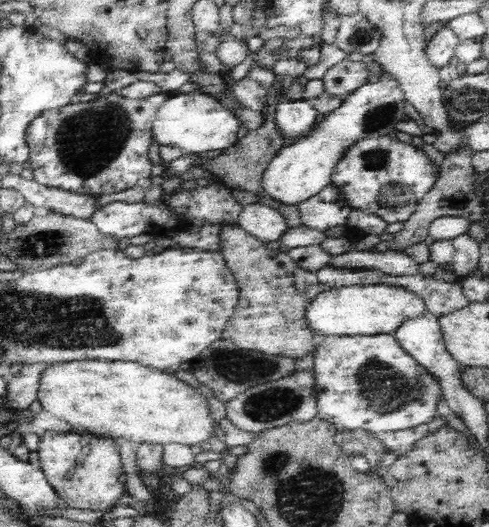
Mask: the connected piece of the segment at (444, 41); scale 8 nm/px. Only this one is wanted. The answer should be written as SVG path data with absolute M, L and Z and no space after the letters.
M450 25L437 28L432 38L427 41L425 46L428 61L436 69L450 65L451 59L455 56L455 48L460 38Z

